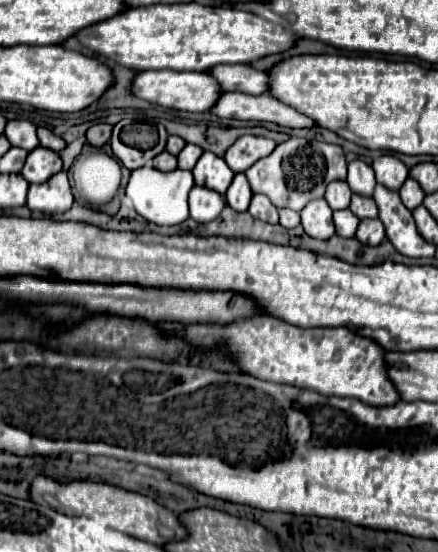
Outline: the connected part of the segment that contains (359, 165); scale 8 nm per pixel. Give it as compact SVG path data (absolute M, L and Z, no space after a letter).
M361 159L351 161L351 163L349 163L349 173L347 173L347 183L349 183L349 187L351 187L353 193L371 197L375 185L377 185L373 167L367 165L367 163L361 161Z

